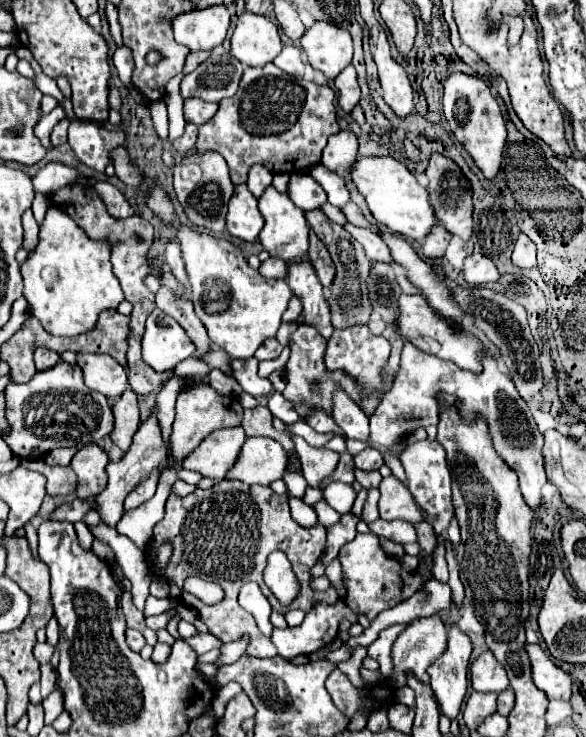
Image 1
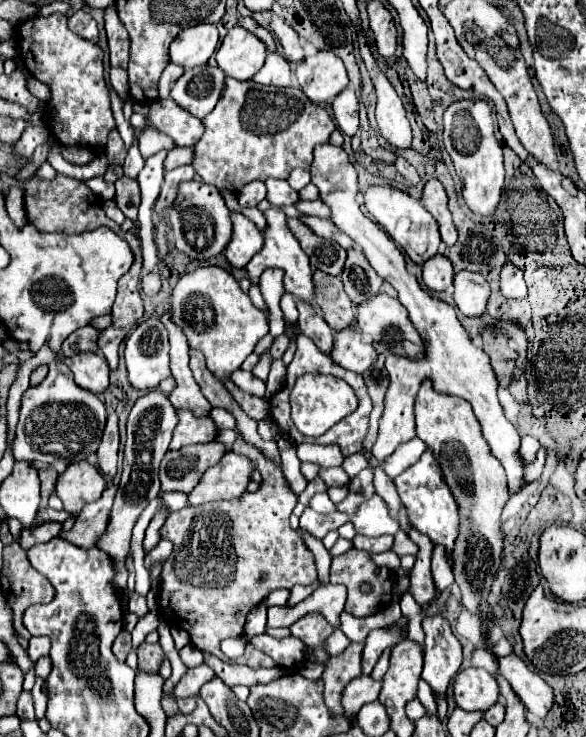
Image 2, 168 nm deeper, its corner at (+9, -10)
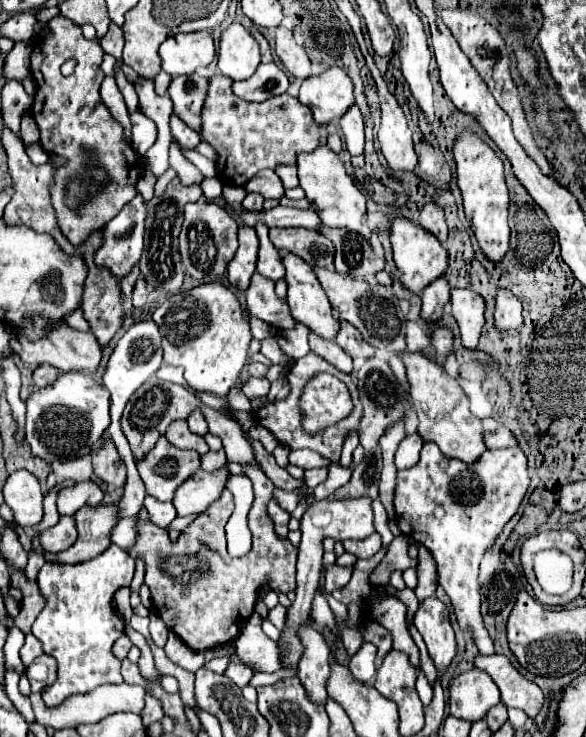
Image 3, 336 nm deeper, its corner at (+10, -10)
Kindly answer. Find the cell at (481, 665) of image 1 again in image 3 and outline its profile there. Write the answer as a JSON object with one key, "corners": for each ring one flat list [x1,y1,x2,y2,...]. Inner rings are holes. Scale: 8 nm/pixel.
{"corners":[[470,670,456,676,448,690,450,714,460,720,482,720,492,706,500,704,498,686,488,674,482,674,482,670]]}

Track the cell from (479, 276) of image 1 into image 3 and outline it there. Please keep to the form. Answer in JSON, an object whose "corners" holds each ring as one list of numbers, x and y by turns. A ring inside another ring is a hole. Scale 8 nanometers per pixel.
{"corners":[[454,288,452,316,458,324,464,348,476,348,484,326,484,298,470,288]]}

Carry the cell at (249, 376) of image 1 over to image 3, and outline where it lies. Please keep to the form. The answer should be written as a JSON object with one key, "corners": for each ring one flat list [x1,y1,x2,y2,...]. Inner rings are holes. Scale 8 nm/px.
{"corners":[[250,378,250,380,246,382,246,386,244,386,242,392,244,392,248,398,262,398,262,396,268,394,268,390,270,390,270,382,268,382,268,380]]}

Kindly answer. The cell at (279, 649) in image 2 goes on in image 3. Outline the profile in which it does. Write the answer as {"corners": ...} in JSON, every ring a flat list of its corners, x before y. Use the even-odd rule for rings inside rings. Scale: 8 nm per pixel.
{"corners":[[244,626,236,638,236,656,254,672,272,674,278,670,278,644,270,640,260,626]]}

